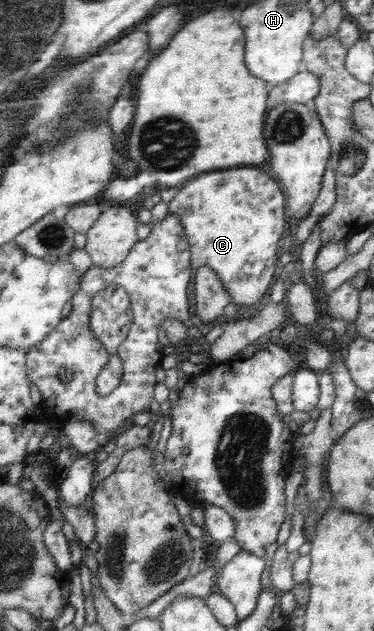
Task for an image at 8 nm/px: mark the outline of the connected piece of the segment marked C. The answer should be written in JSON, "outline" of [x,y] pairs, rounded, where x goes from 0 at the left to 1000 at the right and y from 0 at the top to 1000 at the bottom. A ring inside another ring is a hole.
{"outline":[[[615,268],[615,271],[588,271],[588,274],[561,274],[561,277],[540,277],[535,284],[513,284],[457,319],[457,338],[481,341],[492,352],[495,361],[503,363],[503,379],[513,384],[516,418],[524,429],[551,420],[572,425],[594,439],[604,458],[615,461],[620,474],[647,491],[674,490],[679,483],[690,483],[711,464],[727,455],[727,445],[738,439],[743,429],[743,414],[759,414],[749,401],[749,382],[765,369],[765,312],[759,303],[749,300],[749,293],[722,281],[717,274],[695,268]],[[652,287],[668,296],[668,306],[658,306],[652,315]],[[690,414],[711,414],[711,425],[687,437],[663,437],[647,431],[658,417],[690,417]]]}

